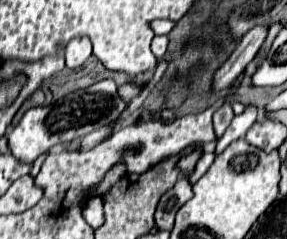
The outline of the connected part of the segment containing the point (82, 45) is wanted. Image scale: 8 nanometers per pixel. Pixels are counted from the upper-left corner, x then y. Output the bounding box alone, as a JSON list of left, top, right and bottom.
[65,37,91,69]

